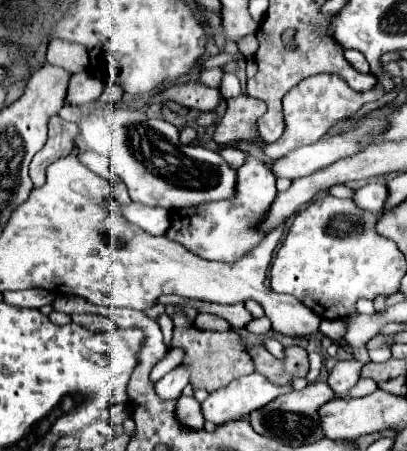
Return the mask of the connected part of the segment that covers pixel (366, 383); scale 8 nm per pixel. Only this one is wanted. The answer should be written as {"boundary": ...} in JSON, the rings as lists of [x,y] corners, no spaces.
{"boundary":[[[360,378],[356,386],[350,390],[350,396],[366,396],[376,390],[376,382],[372,378]]]}

